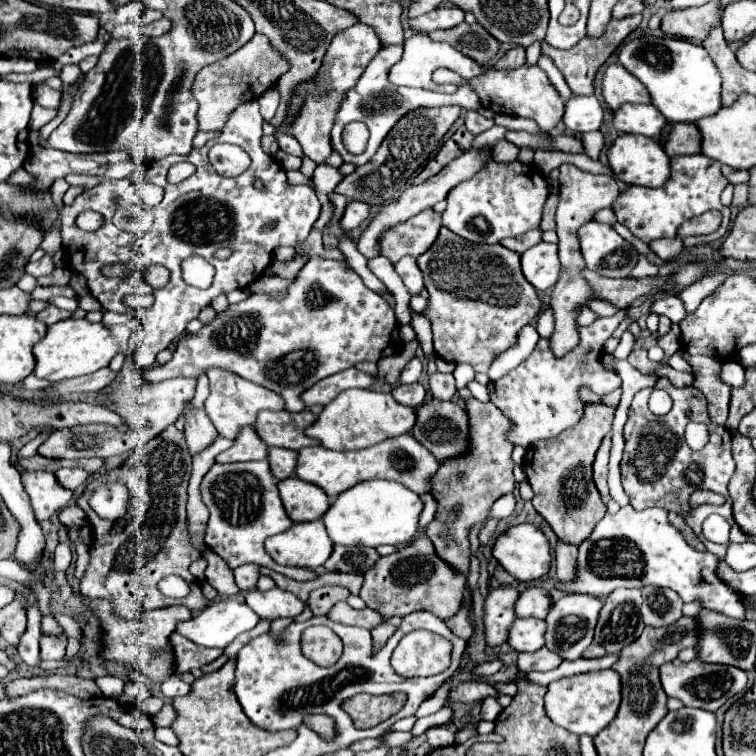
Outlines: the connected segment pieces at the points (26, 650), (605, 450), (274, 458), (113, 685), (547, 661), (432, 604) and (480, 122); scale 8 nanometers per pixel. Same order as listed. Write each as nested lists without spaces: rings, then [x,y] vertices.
[[[31,605],[27,609],[27,617],[29,617],[29,623],[27,623],[27,631],[21,635],[21,641],[17,645],[17,651],[19,651],[19,657],[35,667],[39,665],[39,637],[41,637],[41,631],[39,631],[39,621],[41,621],[41,613],[35,605]]]
[[[611,433],[605,437],[605,441],[601,443],[595,461],[593,461],[593,481],[595,487],[599,489],[599,493],[605,497],[609,495],[609,487],[607,487],[607,463],[609,463],[609,449],[611,449]]]
[[[271,447],[267,461],[271,465],[271,473],[275,479],[287,479],[293,475],[295,461],[297,461],[297,451],[291,449],[281,449],[281,447]]]
[[[105,677],[105,679],[101,679],[99,681],[101,683],[101,689],[105,691],[105,695],[107,697],[113,697],[113,699],[119,699],[121,697],[121,693],[123,693],[123,687],[125,687],[125,683],[121,681],[121,679],[117,679],[117,677]]]
[[[539,649],[533,653],[521,653],[517,659],[517,667],[521,671],[551,671],[561,663],[557,653],[549,653],[549,649]]]
[[[419,535],[409,545],[397,549],[387,557],[381,557],[365,573],[365,583],[359,597],[367,603],[367,607],[379,611],[383,617],[405,617],[413,611],[429,611],[441,619],[447,619],[457,613],[461,605],[463,585],[465,577],[449,569],[449,565],[443,565],[443,561],[435,555],[433,543],[425,535]]]
[[[467,111],[467,117],[465,117],[465,127],[467,127],[467,131],[469,131],[469,133],[477,135],[477,133],[483,133],[485,129],[489,129],[489,127],[493,127],[493,125],[495,125],[493,121],[489,121],[487,117],[479,115],[477,111]]]

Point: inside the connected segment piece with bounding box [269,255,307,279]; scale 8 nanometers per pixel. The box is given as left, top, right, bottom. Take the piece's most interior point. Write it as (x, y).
(286, 270)

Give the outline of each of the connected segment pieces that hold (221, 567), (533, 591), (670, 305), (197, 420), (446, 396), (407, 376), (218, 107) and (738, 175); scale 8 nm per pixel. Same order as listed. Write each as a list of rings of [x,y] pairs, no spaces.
[[[205,549],[203,551],[203,557],[207,559],[209,567],[211,567],[211,573],[205,573],[209,585],[213,589],[217,589],[219,595],[237,595],[239,589],[233,581],[233,571],[225,565],[225,561],[221,557],[217,557],[213,551]]]
[[[527,587],[525,591],[521,591],[515,603],[515,615],[543,619],[549,613],[549,605],[551,597],[543,587]]]
[[[663,297],[653,303],[653,313],[667,315],[673,323],[681,323],[687,317],[685,303],[679,297]]]
[[[191,401],[185,405],[183,413],[185,413],[185,441],[189,445],[191,455],[195,455],[213,443],[213,439],[217,437],[217,429],[213,427],[205,409],[193,407]]]
[[[435,373],[429,377],[429,387],[435,399],[441,401],[449,401],[455,395],[455,379],[453,375],[443,375],[443,373]]]
[[[413,357],[413,359],[405,365],[405,369],[401,371],[401,383],[415,383],[415,381],[419,379],[419,375],[421,375],[421,369],[423,369],[421,361],[419,361],[417,357]]]
[[[259,33],[233,55],[203,67],[195,75],[195,81],[191,87],[191,95],[199,103],[199,111],[197,111],[199,131],[221,131],[229,113],[237,105],[259,99],[261,93],[265,93],[273,83],[277,83],[277,79],[287,69],[289,69],[289,63],[277,51],[273,51],[267,37],[263,37]]]
[[[723,165],[723,175],[729,179],[729,183],[733,183],[733,185],[737,185],[737,183],[745,183],[745,181],[749,181],[749,171],[739,171],[739,169],[731,169],[731,167],[725,167]]]

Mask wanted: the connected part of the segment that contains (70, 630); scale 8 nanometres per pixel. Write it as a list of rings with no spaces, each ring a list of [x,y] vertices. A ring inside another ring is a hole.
[[[59,613],[59,615],[55,615],[55,619],[57,619],[57,623],[65,629],[67,637],[77,637],[77,639],[81,639],[81,629],[79,629],[79,625],[77,625],[77,621],[75,621],[73,617]]]

